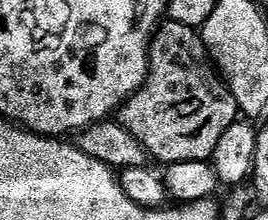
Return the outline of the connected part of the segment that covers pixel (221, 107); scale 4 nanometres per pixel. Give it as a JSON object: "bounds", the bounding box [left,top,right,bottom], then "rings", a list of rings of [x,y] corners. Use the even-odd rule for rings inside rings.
{"bounds":[119,22,237,165],"rings":[[[161,22],[148,49],[148,78],[120,108],[119,123],[142,144],[153,160],[157,159],[160,165],[167,165],[182,161],[211,160],[222,133],[226,133],[226,129],[230,129],[230,125],[237,122],[237,119],[235,99],[210,62],[201,32],[181,23]]]}

